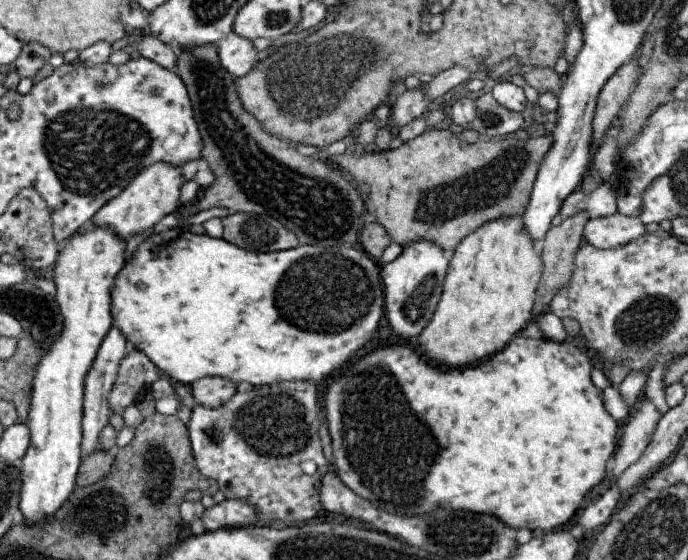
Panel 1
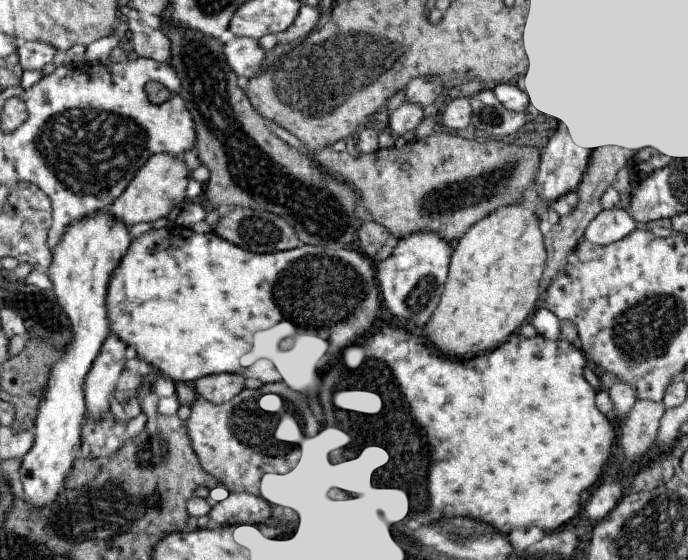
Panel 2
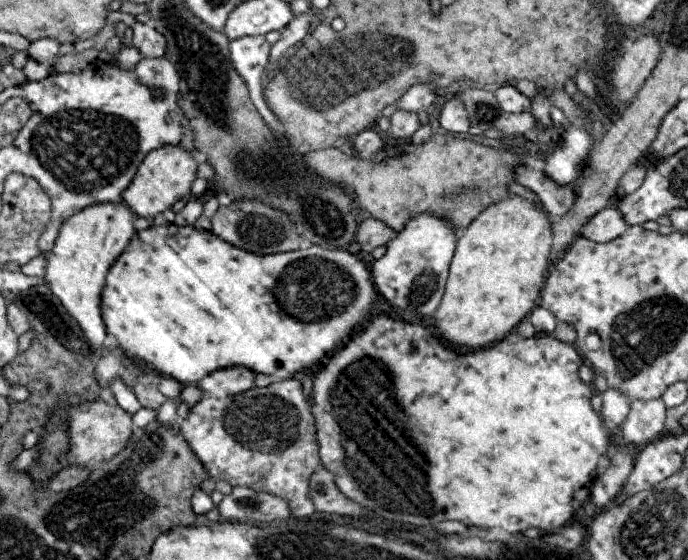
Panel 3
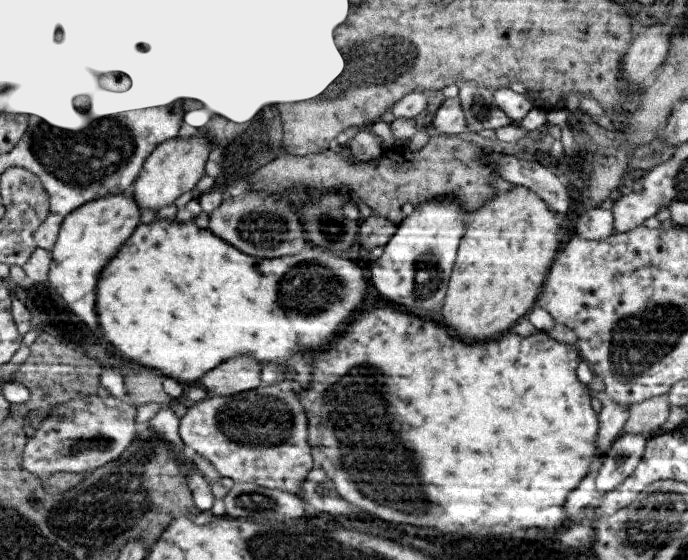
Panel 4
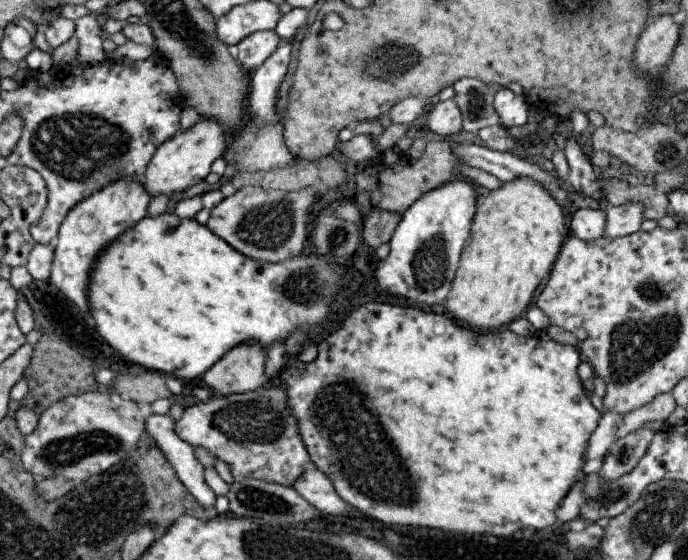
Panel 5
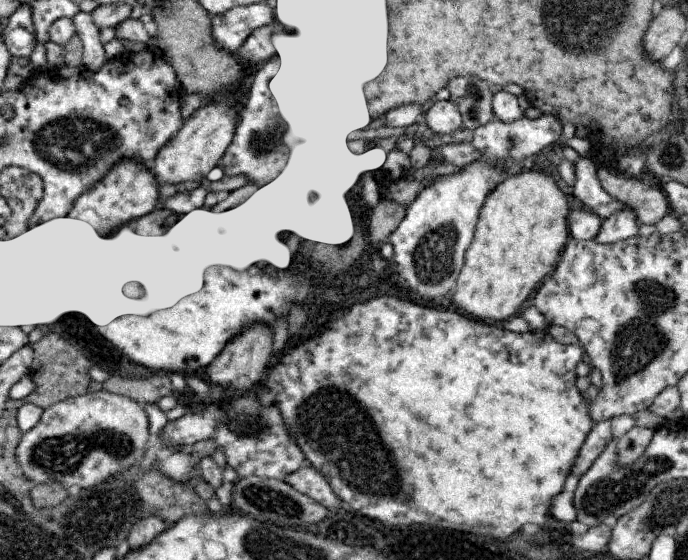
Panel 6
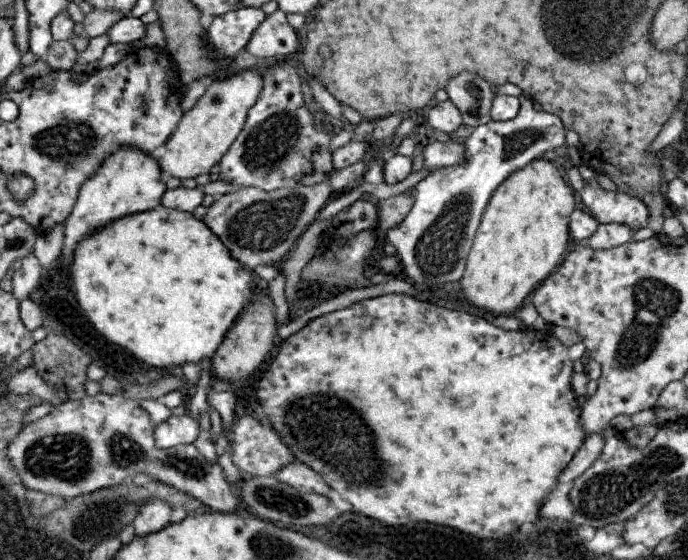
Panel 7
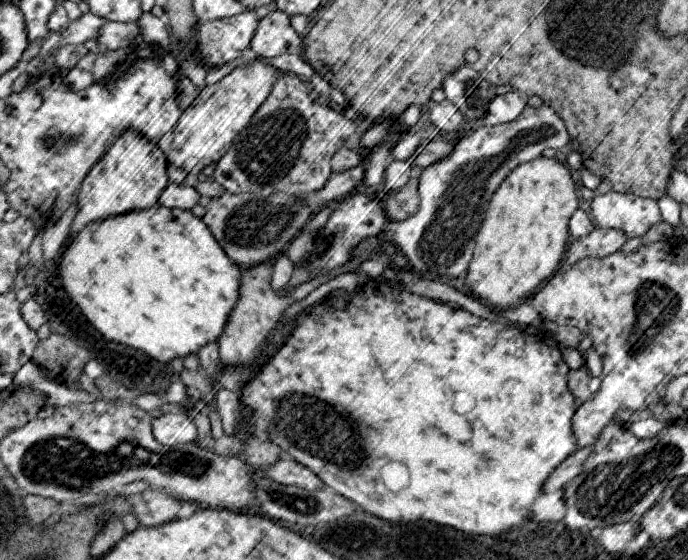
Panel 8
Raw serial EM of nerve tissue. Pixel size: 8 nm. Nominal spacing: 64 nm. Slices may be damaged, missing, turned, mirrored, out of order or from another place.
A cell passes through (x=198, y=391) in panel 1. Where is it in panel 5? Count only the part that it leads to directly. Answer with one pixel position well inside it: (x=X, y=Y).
(x=241, y=370)

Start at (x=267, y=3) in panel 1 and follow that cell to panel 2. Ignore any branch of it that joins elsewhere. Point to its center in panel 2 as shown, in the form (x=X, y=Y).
(x=273, y=14)

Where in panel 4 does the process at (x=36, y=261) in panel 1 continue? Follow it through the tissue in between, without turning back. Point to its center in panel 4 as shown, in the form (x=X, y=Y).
(x=12, y=241)

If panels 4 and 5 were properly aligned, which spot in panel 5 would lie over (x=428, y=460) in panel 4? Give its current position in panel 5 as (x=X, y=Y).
(x=428, y=460)

